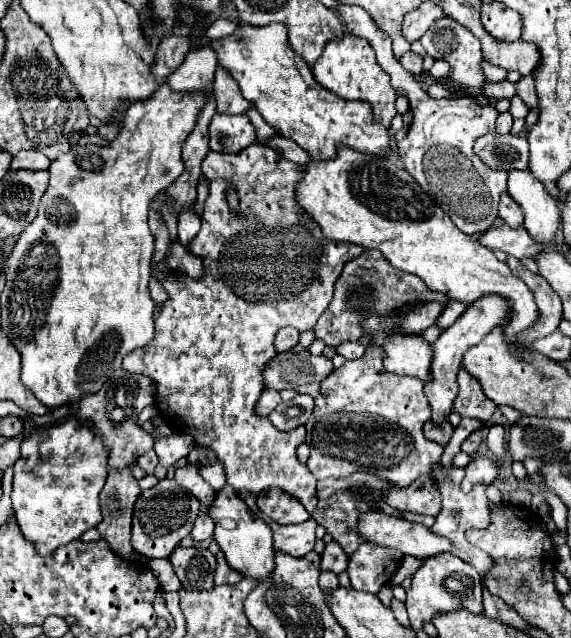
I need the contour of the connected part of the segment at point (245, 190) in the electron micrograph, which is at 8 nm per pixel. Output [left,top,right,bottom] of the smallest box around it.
[123,143,363,515]

